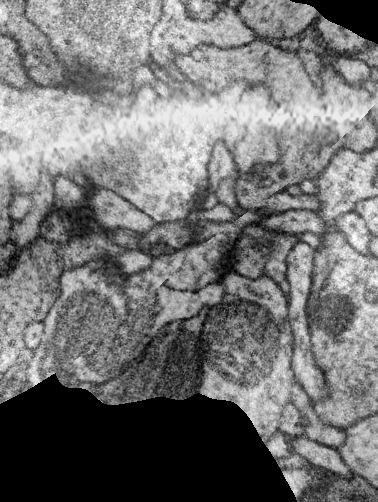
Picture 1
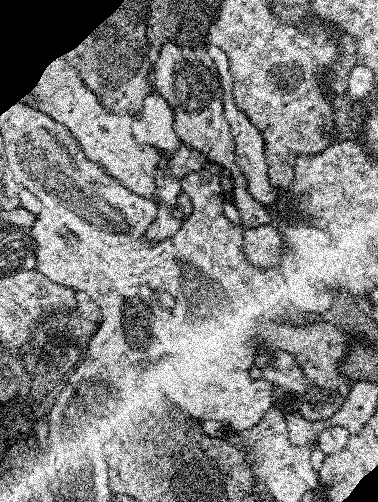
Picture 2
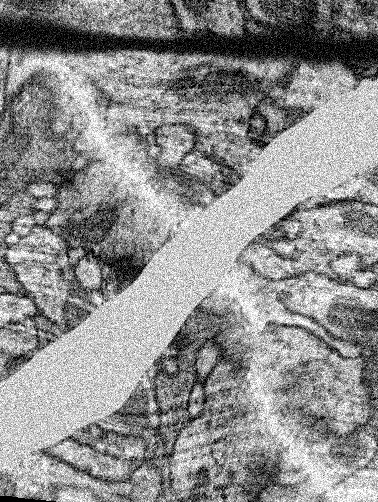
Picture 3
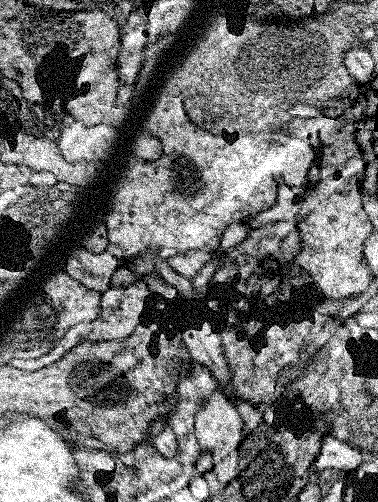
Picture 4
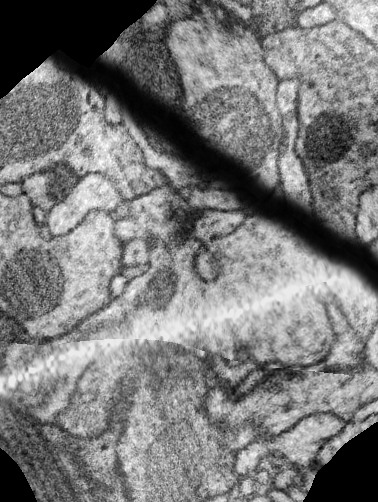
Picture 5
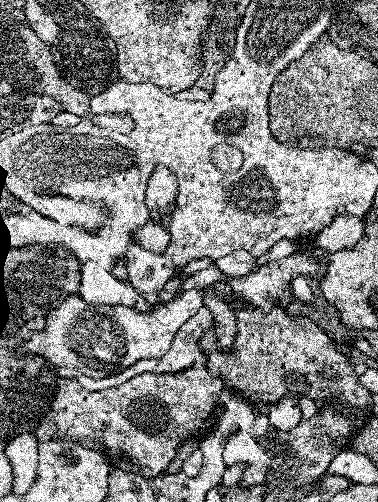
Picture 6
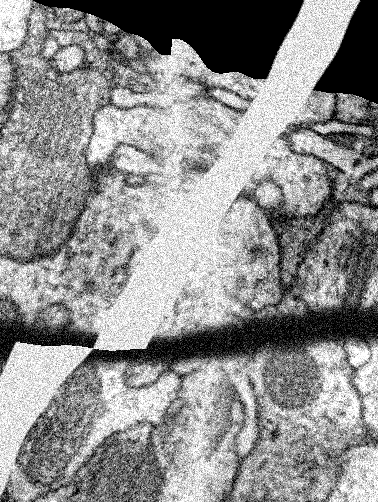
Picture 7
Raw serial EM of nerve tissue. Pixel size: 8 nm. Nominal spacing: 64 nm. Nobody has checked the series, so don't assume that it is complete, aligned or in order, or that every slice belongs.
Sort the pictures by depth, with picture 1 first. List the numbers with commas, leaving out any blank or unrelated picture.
1, 5, 7, 4, 6, 2, 3

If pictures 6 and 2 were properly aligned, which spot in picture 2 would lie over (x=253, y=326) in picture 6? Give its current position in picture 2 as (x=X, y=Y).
(x=335, y=212)

